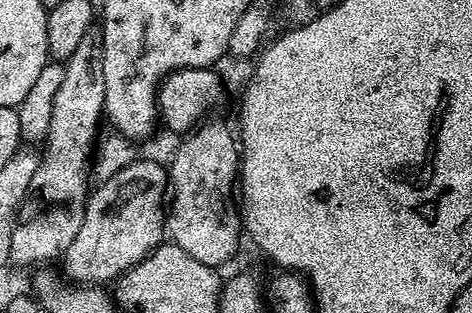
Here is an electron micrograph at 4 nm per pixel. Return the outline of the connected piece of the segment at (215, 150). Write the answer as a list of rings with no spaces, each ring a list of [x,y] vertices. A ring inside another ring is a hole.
[[[210,120],[199,123],[181,137],[174,157],[168,163],[168,215],[164,225],[169,239],[186,254],[217,269],[218,264],[226,264],[238,248],[238,235],[244,229],[236,207],[236,185],[240,180],[240,144],[235,133],[222,120]]]

